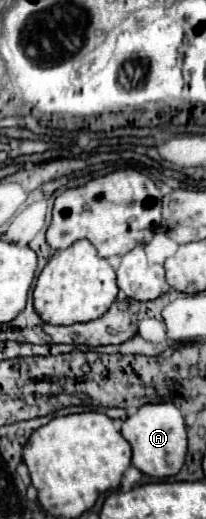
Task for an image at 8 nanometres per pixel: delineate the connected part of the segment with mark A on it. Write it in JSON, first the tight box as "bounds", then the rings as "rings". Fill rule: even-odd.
{"bounds":[122,402,186,478],"rings":[[[172,402],[144,404],[136,414],[128,416],[122,424],[122,436],[132,446],[132,464],[152,478],[170,478],[176,476],[186,458],[186,424],[182,412]]]}

